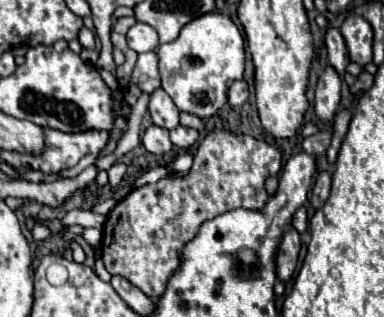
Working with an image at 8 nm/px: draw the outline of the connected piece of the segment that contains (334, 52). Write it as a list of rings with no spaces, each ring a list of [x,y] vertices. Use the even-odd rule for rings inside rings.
[[[330,27],[330,29],[326,31],[324,43],[326,43],[326,51],[328,51],[328,61],[330,61],[330,65],[332,65],[340,75],[344,75],[344,69],[346,69],[346,65],[350,63],[350,61],[348,61],[348,53],[346,53],[344,37],[340,35],[340,31],[338,31],[336,27]]]

